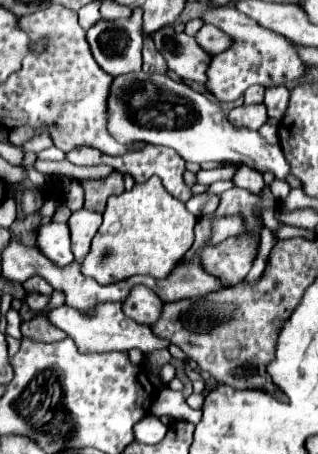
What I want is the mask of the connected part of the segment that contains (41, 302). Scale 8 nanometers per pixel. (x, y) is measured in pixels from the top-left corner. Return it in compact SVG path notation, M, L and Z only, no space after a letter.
M28 293L26 295L26 303L30 309L34 311L44 311L50 303L50 295L40 295L40 293Z

